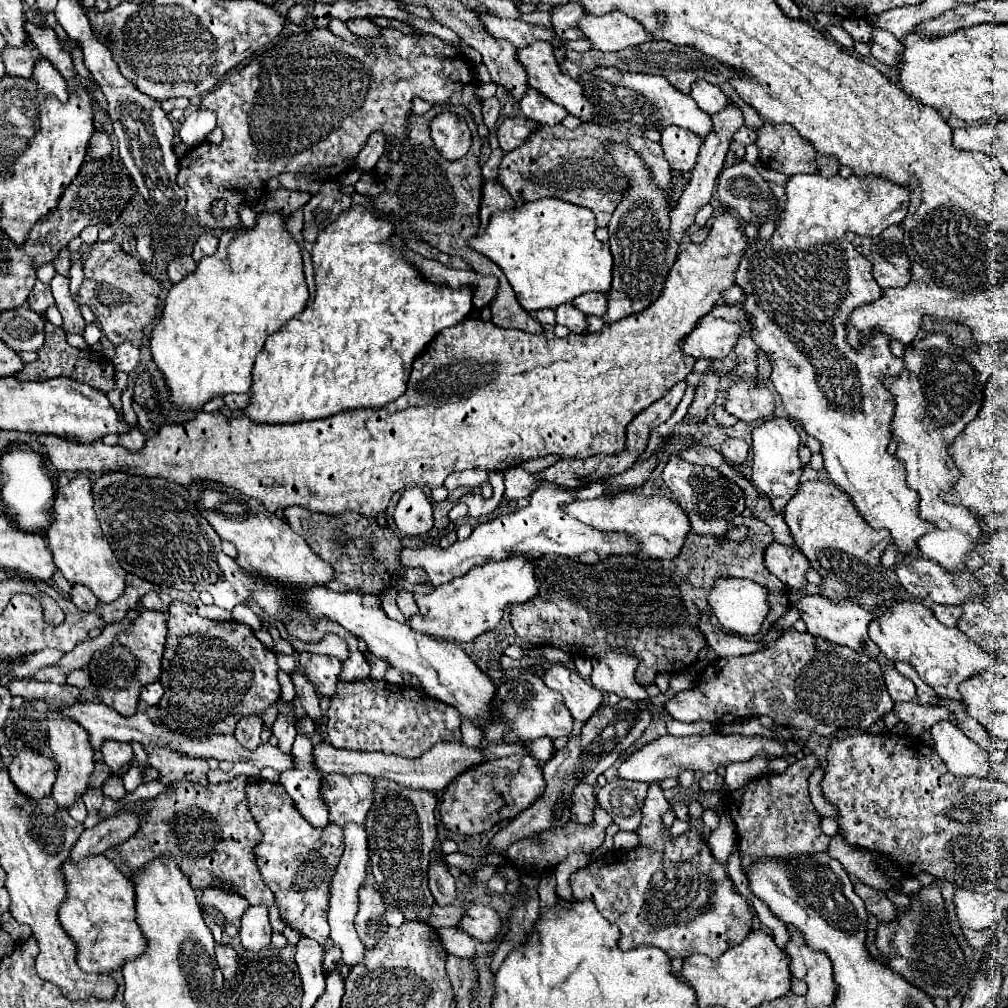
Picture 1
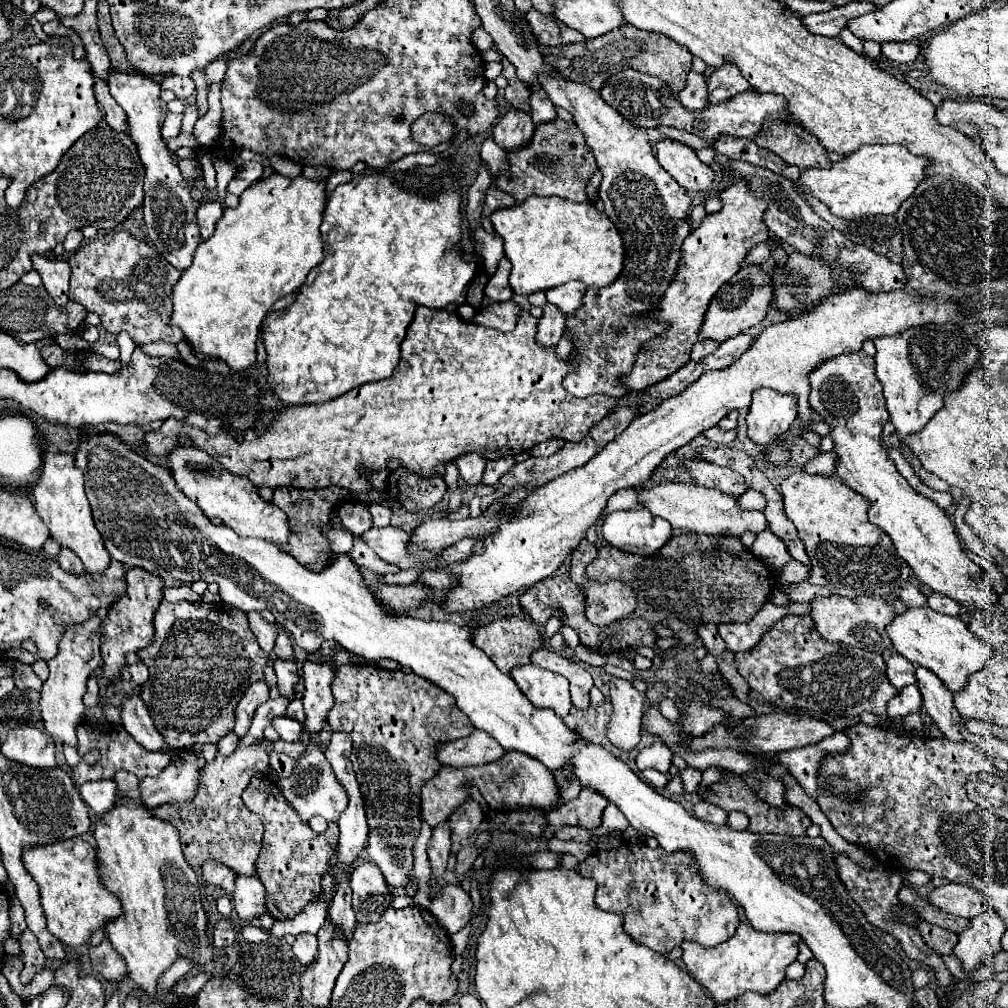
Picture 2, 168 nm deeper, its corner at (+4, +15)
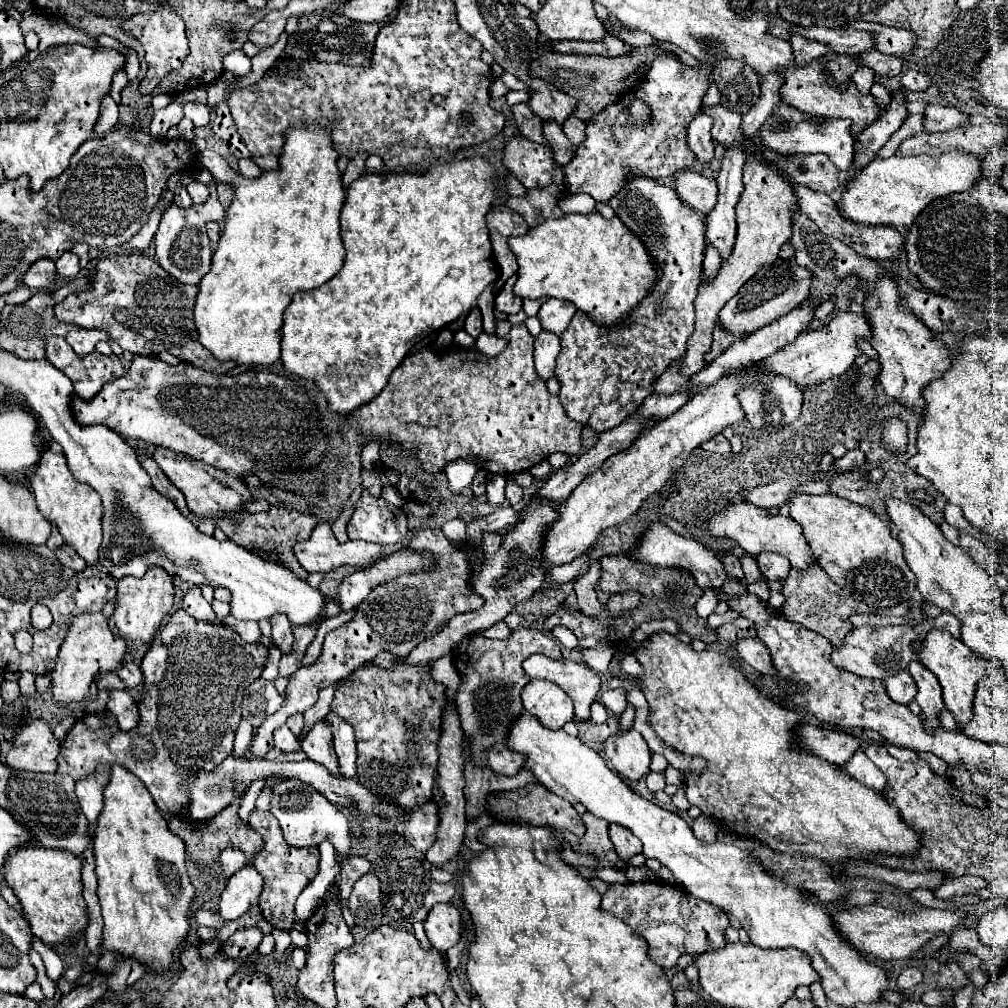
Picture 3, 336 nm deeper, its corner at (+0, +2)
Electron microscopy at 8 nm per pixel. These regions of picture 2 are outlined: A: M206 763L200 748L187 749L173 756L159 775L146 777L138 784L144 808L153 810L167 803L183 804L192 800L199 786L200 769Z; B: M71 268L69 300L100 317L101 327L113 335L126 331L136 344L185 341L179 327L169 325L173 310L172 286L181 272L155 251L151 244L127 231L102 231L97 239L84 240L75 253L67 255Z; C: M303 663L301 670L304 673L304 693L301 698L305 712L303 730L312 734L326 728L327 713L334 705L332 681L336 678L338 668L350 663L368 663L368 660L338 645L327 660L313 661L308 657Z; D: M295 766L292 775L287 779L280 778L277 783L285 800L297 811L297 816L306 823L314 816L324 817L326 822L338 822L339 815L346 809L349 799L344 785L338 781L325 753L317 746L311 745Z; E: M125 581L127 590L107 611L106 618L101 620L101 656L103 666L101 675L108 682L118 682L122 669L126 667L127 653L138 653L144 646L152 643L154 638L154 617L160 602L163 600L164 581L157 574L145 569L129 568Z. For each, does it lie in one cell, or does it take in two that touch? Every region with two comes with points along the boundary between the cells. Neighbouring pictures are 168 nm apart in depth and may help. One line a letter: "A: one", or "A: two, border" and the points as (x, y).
A: one
B: one
C: one
D: one
E: one

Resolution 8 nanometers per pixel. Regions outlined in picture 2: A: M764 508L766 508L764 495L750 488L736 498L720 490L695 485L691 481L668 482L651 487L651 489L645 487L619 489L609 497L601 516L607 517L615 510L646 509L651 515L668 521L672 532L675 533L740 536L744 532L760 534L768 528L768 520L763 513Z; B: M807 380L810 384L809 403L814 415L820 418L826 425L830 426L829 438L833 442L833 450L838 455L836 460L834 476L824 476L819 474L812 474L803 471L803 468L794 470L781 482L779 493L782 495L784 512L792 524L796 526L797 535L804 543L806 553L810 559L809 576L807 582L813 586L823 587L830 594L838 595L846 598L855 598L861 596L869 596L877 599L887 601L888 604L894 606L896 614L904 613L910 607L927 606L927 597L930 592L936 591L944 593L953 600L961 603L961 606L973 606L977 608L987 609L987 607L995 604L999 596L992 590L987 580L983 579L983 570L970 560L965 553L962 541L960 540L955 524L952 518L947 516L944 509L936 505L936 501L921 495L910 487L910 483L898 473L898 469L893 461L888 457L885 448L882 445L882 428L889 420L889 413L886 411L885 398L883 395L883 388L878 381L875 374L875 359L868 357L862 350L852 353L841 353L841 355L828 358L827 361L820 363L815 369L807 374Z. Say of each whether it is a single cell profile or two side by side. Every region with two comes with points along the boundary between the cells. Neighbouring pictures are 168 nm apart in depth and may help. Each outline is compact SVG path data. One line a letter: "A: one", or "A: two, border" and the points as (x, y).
A: two, border (737, 498), (737, 504), (744, 510), (762, 510)
B: two, border (834, 476), (838, 477), (868, 502), (867, 518), (885, 532), (897, 554), (930, 591)

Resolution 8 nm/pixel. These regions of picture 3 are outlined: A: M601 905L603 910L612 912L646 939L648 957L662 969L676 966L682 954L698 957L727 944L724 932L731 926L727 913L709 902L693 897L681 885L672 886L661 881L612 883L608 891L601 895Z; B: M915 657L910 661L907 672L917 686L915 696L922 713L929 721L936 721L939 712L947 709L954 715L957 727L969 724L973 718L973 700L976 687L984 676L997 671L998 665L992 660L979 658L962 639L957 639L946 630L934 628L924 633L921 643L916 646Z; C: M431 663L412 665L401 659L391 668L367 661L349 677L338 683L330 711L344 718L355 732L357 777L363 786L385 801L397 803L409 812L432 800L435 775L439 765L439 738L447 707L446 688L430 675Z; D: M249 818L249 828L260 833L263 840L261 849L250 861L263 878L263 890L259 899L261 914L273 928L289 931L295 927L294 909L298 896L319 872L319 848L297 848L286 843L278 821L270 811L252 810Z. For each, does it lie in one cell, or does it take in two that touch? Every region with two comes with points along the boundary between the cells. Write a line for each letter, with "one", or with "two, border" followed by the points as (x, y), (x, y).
A: one
B: two, border (916, 655), (937, 679), (945, 708)
C: one
D: one

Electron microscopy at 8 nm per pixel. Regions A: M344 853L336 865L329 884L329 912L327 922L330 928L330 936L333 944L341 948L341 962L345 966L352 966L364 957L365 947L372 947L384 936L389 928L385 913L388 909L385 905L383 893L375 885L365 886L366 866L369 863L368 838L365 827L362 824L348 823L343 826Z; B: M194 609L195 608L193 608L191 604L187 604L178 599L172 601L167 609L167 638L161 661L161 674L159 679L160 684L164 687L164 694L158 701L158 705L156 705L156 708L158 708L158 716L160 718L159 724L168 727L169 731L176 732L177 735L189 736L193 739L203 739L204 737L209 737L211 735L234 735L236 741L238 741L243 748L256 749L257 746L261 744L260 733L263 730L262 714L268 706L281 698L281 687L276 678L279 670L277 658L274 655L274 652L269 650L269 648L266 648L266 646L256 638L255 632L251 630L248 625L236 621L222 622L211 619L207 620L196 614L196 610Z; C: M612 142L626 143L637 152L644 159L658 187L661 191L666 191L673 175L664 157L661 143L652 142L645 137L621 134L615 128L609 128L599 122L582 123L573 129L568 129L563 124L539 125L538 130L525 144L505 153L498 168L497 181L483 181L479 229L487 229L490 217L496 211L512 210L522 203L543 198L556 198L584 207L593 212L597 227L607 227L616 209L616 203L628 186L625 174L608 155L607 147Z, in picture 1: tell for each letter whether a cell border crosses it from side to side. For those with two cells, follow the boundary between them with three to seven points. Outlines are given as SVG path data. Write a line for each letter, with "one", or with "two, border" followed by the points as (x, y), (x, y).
A: two, border (363, 885), (357, 890), (358, 907), (354, 916), (354, 928), (357, 937), (364, 947)
B: two, border (261, 715), (246, 715), (235, 726), (234, 734)
C: two, border (496, 181), (514, 200), (516, 205)

